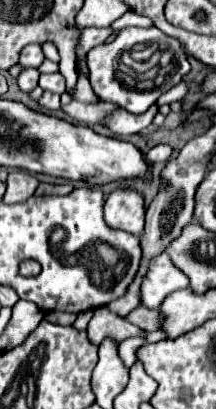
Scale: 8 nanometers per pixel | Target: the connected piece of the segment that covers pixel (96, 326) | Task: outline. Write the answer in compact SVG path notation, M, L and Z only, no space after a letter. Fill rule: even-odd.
M105 306L101 310L95 310L95 314L87 326L87 336L91 338L91 344L95 344L95 346L99 346L105 338L113 338L115 342L123 342L125 338L133 338L133 336L141 336L147 342L159 342L159 340L167 338L159 330L147 332L143 328L133 326L131 322L123 320L121 316L109 312Z

